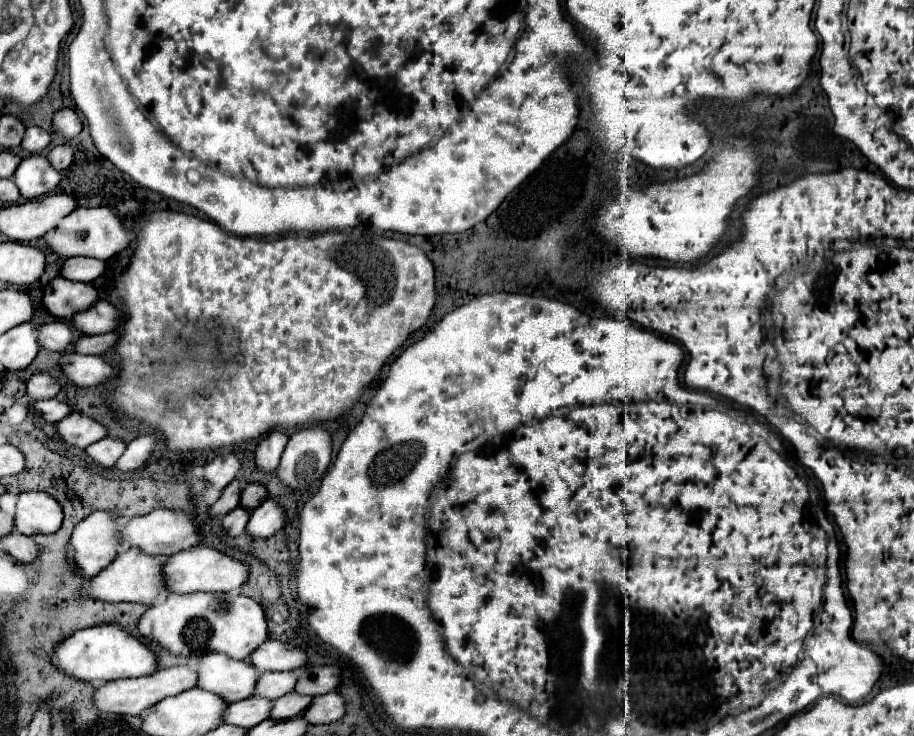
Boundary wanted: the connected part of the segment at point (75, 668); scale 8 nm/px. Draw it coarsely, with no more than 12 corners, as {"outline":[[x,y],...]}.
{"outline":[[117,624],[61,640],[51,664],[83,682],[147,676],[155,654]]}

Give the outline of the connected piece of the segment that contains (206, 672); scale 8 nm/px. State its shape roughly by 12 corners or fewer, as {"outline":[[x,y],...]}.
{"outline":[[205,654],[197,686],[229,704],[251,696],[259,672]]}

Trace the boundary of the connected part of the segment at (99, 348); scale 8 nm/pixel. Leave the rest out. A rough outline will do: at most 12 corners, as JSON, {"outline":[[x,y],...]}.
{"outline":[[115,334],[81,336],[77,354],[103,354],[113,348]]}

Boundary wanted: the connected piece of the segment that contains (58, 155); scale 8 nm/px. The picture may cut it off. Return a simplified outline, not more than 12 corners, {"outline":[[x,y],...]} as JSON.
{"outline":[[67,144],[55,146],[47,160],[55,170],[67,170],[73,150]]}

